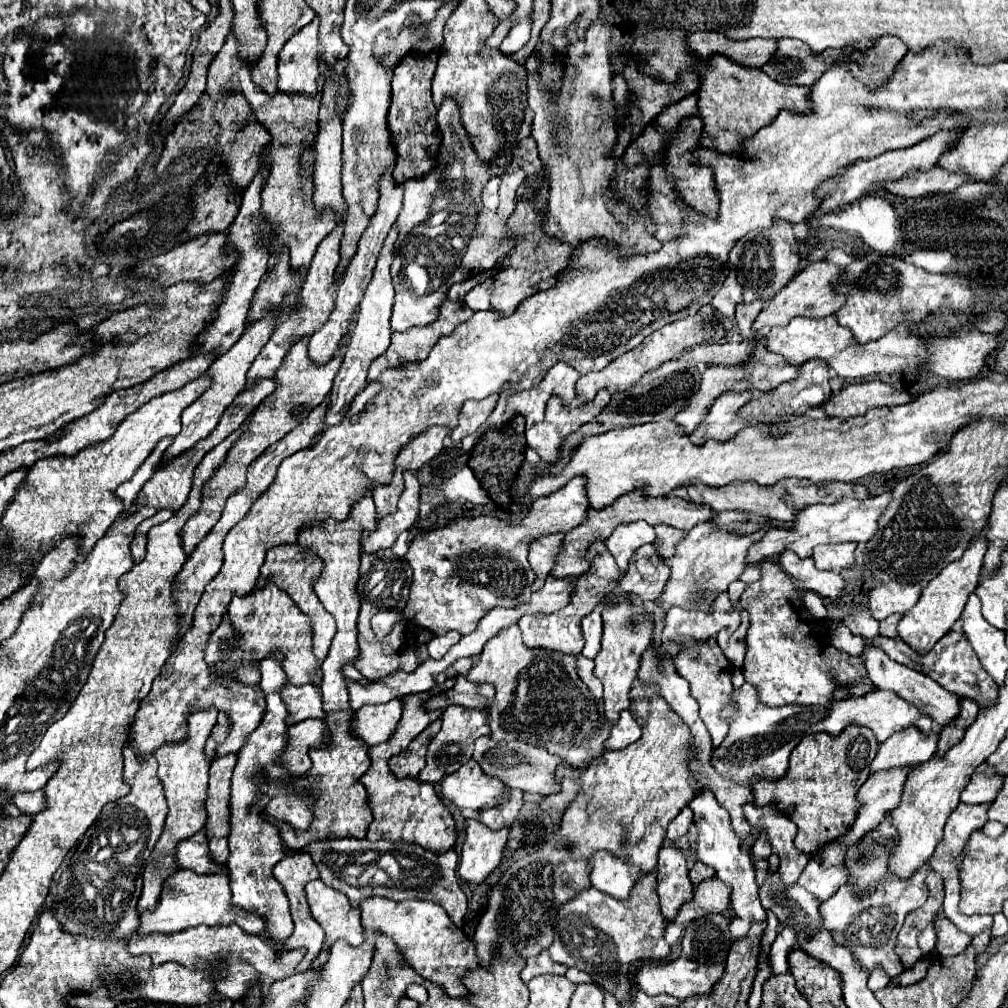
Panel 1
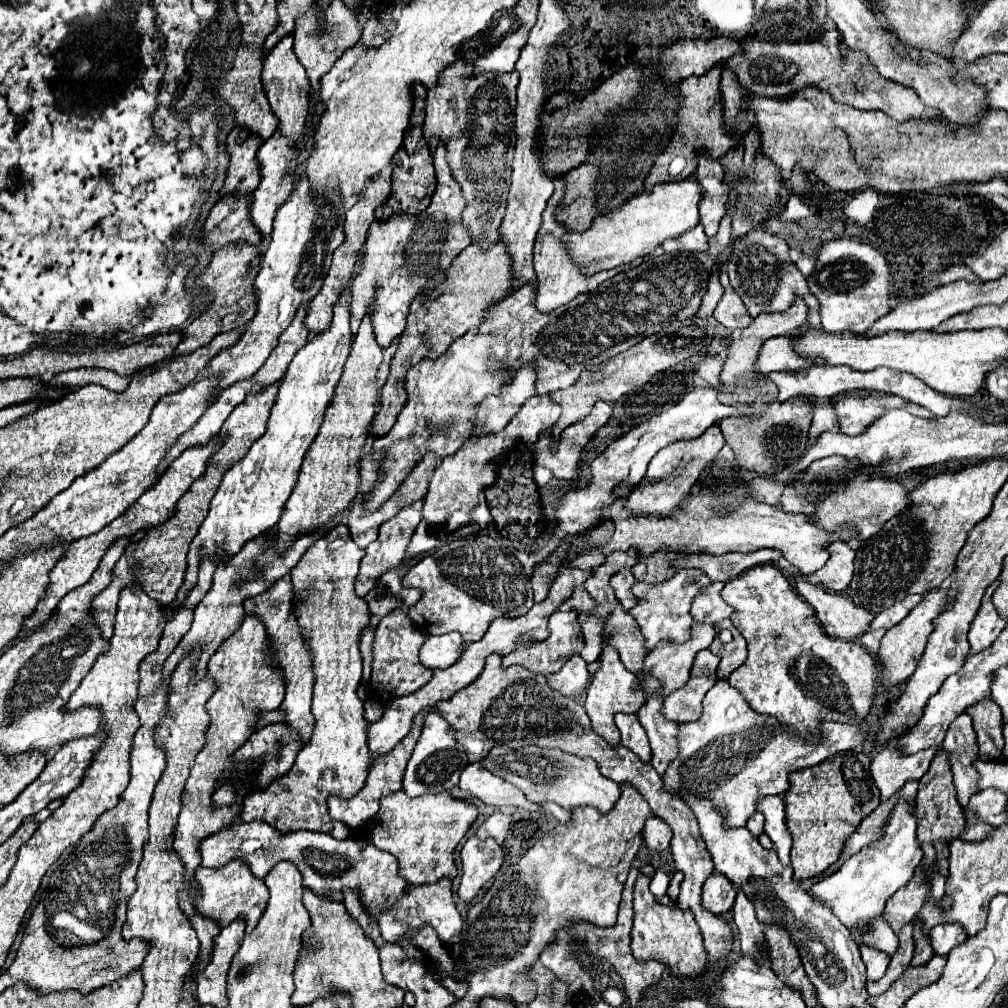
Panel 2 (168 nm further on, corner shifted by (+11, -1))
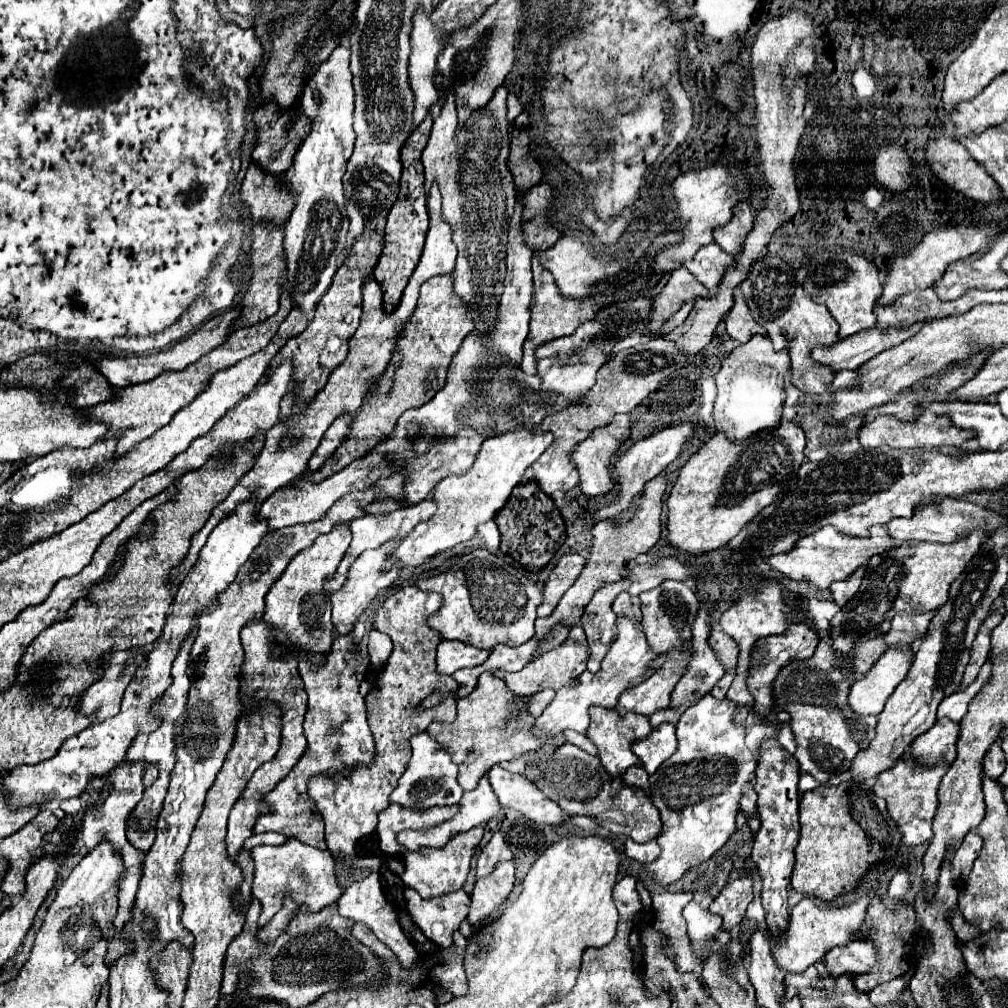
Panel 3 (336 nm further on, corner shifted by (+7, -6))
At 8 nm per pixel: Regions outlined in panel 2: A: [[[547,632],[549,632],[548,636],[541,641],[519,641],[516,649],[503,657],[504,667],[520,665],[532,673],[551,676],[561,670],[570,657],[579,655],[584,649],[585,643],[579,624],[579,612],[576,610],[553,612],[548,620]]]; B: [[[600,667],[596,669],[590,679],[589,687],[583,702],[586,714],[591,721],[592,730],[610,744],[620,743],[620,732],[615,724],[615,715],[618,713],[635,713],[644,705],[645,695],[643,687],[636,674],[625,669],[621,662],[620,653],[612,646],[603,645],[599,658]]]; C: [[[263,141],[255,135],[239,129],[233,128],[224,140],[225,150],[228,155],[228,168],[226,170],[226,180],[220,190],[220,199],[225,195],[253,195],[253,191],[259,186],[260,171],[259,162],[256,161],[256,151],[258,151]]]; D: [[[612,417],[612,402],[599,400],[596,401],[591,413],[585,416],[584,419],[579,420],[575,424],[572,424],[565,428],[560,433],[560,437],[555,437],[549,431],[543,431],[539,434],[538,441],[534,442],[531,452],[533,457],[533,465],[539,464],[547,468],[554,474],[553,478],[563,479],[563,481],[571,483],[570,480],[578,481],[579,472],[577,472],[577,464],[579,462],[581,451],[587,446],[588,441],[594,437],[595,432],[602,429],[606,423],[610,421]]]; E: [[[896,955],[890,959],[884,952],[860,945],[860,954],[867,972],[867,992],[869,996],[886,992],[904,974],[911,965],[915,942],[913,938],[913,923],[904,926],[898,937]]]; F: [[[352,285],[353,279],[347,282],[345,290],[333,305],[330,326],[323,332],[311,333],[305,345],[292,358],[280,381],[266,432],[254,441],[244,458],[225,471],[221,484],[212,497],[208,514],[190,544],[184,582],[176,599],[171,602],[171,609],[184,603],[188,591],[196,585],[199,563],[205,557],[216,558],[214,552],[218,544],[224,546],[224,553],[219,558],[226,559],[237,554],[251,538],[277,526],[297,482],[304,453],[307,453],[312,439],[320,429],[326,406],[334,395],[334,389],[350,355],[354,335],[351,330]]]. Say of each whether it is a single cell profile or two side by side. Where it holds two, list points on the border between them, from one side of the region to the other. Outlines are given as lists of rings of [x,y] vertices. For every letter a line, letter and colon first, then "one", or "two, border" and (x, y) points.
A: one
B: one
C: one
D: one
E: two, border (890, 959), (881, 977), (874, 981), (867, 980)
F: one

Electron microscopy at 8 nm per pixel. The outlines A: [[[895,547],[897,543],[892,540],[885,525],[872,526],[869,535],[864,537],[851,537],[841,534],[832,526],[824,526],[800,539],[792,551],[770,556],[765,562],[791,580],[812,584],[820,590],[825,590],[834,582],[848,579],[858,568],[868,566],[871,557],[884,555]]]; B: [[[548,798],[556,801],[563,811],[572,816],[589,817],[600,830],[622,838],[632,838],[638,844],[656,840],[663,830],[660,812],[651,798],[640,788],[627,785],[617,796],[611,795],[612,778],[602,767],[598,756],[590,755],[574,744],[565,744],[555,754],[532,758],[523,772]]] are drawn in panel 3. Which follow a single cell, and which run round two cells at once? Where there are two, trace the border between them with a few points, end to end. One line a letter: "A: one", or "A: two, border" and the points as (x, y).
A: one
B: one

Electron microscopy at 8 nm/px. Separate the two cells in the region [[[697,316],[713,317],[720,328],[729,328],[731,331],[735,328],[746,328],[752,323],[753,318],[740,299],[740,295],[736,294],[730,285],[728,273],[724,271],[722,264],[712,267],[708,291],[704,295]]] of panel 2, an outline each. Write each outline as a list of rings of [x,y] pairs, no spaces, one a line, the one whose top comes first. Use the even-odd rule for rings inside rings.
[[[717,264],[715,267],[712,267],[712,274],[708,282],[708,291],[706,295],[704,295],[702,306],[700,306],[697,316],[702,318],[712,317],[712,313],[714,313],[714,309],[716,309],[718,301],[722,298],[724,292],[719,282],[719,275],[722,270],[722,264]]]
[[[724,269],[719,275],[719,282],[724,292],[716,309],[714,309],[714,313],[712,313],[712,317],[716,319],[720,328],[725,327],[734,331],[735,328],[748,327],[753,318],[748,313],[742,299],[740,299],[740,295],[736,294],[734,288],[730,285],[728,273]]]

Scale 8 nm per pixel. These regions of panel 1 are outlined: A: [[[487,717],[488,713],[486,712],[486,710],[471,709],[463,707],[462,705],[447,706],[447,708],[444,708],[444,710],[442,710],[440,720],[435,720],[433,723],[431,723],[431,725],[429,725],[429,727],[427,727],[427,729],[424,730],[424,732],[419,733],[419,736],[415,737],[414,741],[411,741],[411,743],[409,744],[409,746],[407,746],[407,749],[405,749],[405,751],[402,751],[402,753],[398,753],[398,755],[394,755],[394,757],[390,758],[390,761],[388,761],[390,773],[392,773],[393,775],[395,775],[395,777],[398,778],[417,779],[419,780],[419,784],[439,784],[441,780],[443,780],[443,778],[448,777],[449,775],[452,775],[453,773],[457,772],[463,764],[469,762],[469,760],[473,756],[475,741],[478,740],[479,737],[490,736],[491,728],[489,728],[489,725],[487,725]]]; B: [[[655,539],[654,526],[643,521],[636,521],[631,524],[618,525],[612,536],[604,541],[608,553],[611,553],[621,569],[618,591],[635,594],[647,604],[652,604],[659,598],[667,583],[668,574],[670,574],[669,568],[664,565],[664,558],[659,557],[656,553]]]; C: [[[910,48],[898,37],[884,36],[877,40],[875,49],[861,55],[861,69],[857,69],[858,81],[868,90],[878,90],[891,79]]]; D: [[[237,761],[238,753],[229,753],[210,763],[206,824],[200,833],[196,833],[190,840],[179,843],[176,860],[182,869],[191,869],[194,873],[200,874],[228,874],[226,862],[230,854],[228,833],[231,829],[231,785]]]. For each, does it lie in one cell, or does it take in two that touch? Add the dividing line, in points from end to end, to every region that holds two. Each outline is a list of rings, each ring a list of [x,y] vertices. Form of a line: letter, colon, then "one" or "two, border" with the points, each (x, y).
A: two, border (440, 719), (441, 726), (426, 746), (425, 763), (419, 771), (417, 778)
B: two, border (653, 544), (642, 544), (632, 553), (627, 568), (621, 577)
C: one
D: two, border (205, 830), (211, 857), (216, 862), (225, 863)

